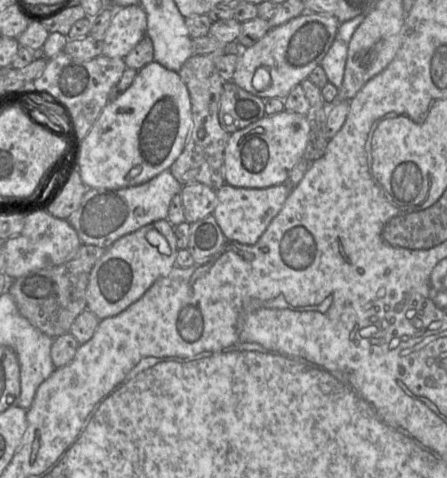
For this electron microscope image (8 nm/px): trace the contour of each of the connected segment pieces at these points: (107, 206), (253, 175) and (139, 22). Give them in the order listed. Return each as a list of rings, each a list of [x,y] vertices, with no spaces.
[[[167,169],[151,180],[136,186],[120,189],[88,189],[79,207],[66,220],[75,229],[82,244],[92,244],[107,249],[124,235],[132,233],[157,220],[167,219],[170,202],[173,196],[180,194],[182,188],[183,185]]]
[[[284,110],[238,130],[230,135],[225,150],[225,181],[242,188],[267,188],[284,184],[292,169],[304,159],[311,133],[309,119],[301,114]]]
[[[139,5],[116,8],[103,39],[102,55],[124,58],[146,36],[147,15]]]

